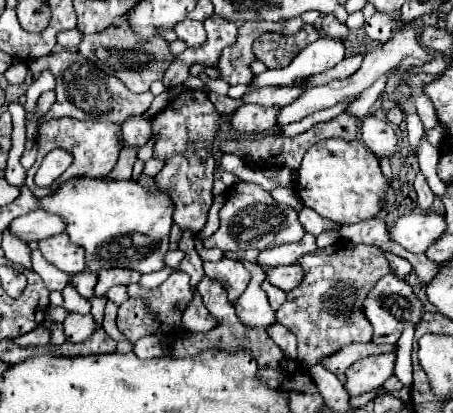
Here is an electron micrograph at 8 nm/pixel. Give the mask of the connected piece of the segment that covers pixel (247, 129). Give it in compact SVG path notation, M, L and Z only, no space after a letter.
M243 104L231 118L231 128L241 134L269 132L277 122L275 114L279 114L281 106L259 106L259 104Z

